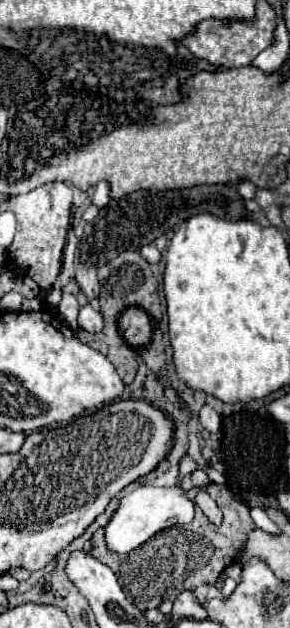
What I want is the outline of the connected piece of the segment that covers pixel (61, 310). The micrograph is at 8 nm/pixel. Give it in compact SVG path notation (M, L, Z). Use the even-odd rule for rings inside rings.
M62 292L62 302L58 304L58 314L60 314L60 320L62 320L64 324L68 324L70 328L78 328L78 326L76 326L78 302L76 302L76 296L74 296L74 294Z

